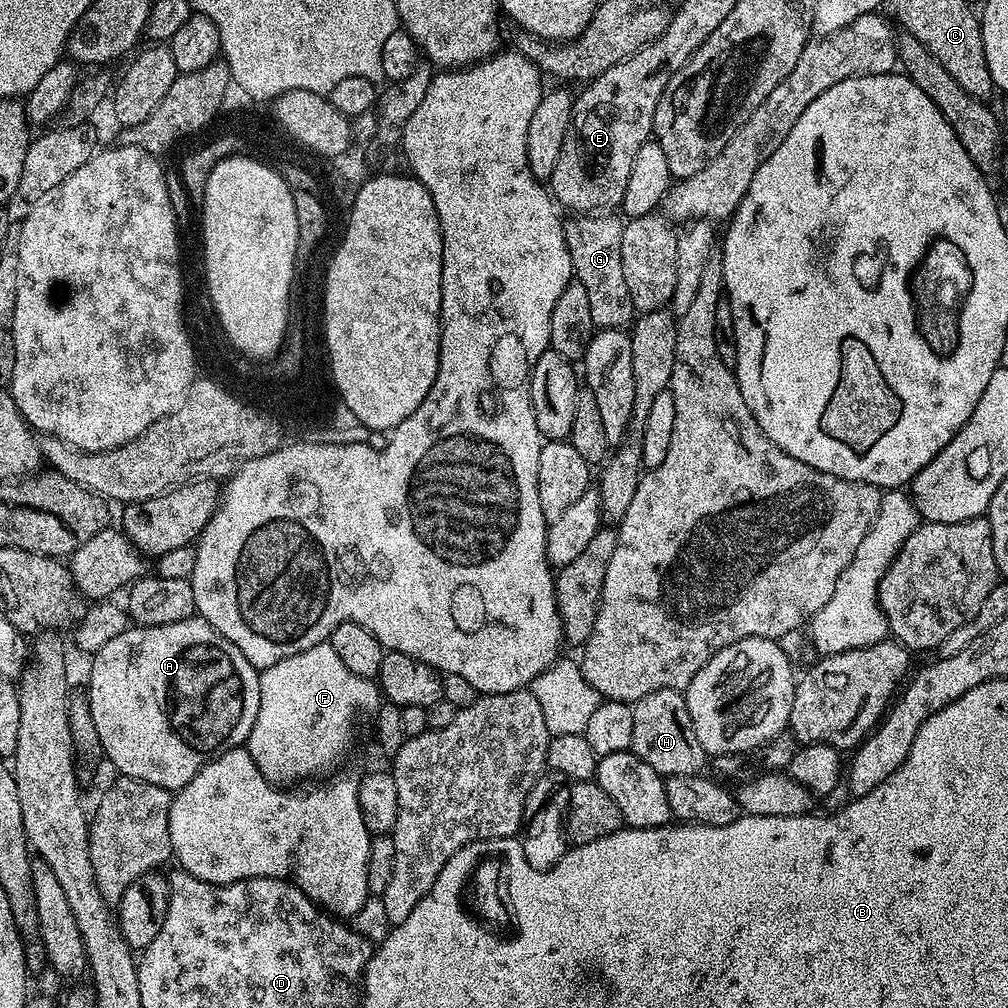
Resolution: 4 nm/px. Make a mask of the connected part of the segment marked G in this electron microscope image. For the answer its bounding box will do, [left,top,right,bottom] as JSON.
[564,214,634,329]

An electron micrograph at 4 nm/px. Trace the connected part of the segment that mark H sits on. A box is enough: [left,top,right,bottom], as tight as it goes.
[630,688,706,777]

